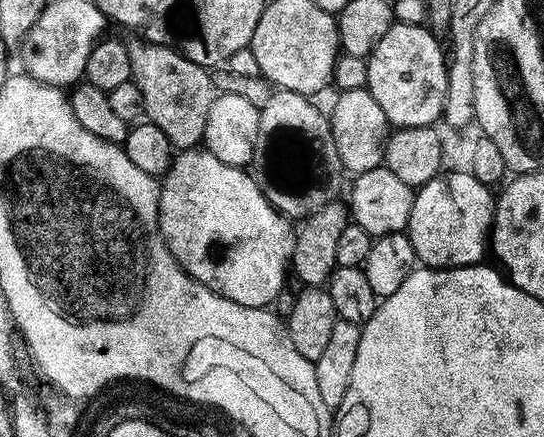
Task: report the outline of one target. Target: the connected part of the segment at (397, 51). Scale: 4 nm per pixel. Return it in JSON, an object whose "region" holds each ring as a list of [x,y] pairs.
{"region":[[[395,21],[388,29],[388,33],[384,33],[384,37],[371,49],[366,59],[368,81],[365,88],[372,93],[372,97],[376,97],[376,105],[380,105],[380,109],[384,109],[386,122],[390,124],[391,128],[429,127],[442,119],[448,89],[448,73],[446,72],[448,55],[443,44],[442,47],[438,44],[438,39],[433,33],[435,34],[429,26],[421,23]]]}

